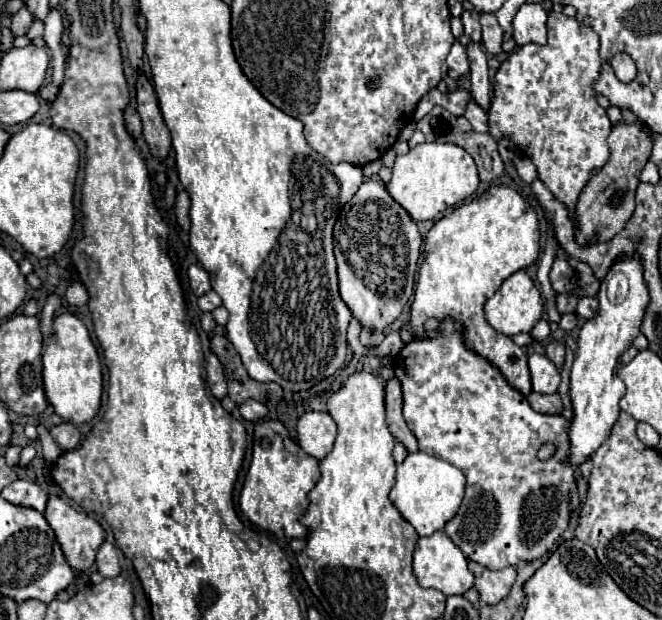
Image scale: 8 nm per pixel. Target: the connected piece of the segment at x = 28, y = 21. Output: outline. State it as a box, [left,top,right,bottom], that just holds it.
[11,8,33,38]

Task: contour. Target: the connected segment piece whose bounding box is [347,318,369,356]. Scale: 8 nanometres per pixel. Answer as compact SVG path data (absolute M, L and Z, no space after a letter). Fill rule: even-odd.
M353 318L351 324L349 324L349 328L347 328L347 342L349 342L349 346L351 346L351 350L353 350L355 354L367 356L369 350L359 344L359 332L361 332L361 322L359 322L357 318Z

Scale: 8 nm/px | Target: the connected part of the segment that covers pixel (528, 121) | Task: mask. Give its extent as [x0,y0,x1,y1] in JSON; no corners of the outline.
[489,12,611,222]

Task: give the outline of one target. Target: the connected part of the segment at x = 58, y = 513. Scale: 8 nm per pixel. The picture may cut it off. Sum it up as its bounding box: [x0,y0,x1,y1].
[45,496,105,572]

